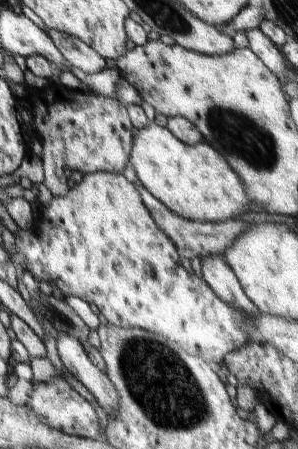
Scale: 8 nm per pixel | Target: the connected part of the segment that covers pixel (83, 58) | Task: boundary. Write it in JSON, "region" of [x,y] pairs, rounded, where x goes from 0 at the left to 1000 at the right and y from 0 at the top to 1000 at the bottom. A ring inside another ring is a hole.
{"region":[[[151,65],[158,78],[178,87],[185,105],[205,114],[205,122],[218,127],[225,145],[272,154],[292,167],[326,167],[339,163],[352,149],[352,131],[339,122],[326,122],[299,100],[285,100],[272,87],[245,82],[245,78],[218,78],[178,65]]]}

